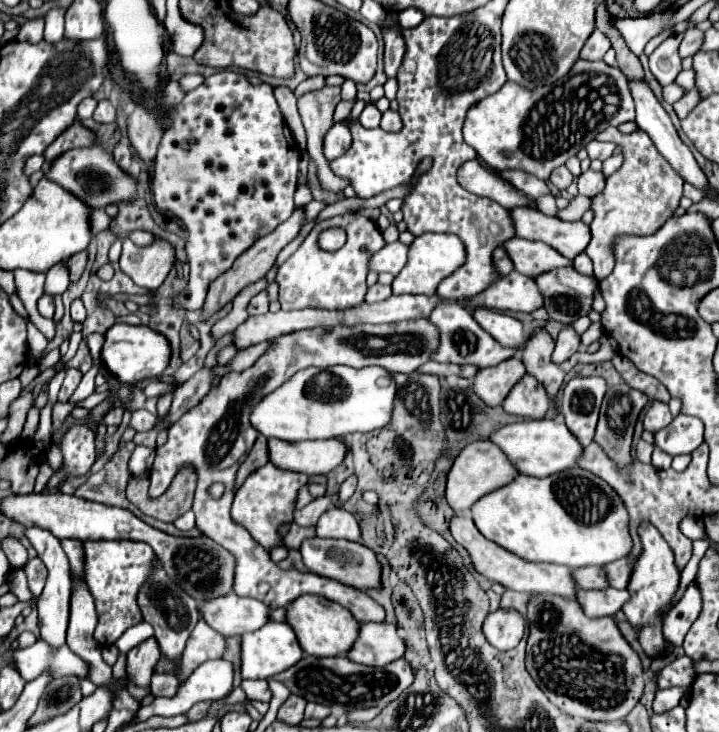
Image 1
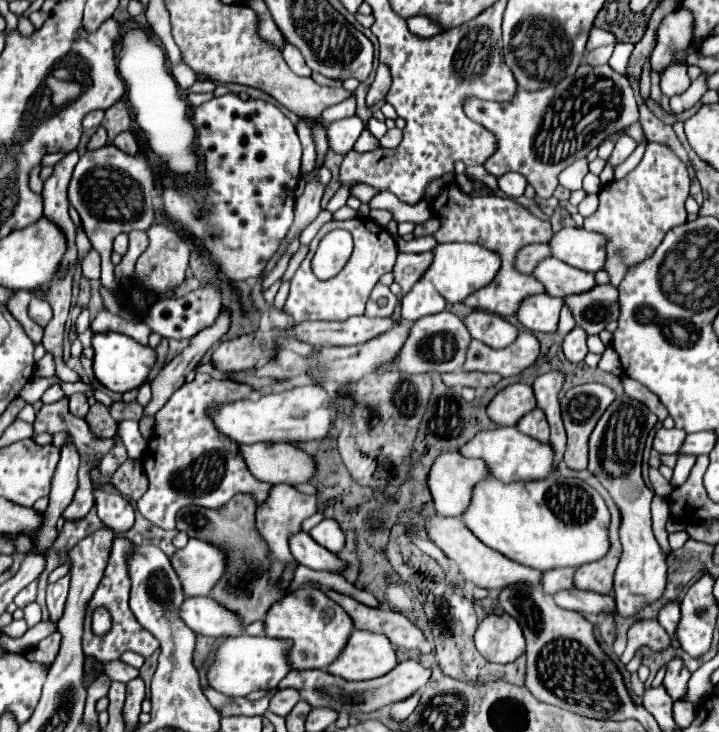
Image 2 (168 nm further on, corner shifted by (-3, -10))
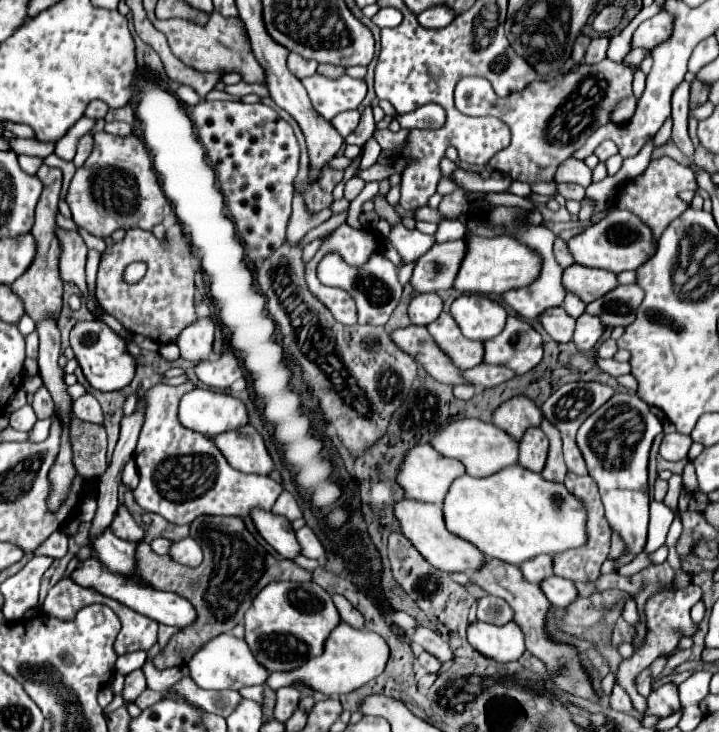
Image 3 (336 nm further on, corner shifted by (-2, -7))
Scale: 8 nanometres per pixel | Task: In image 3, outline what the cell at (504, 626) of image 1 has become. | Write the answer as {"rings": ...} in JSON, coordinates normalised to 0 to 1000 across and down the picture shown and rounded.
{"rings":[[[659,848],[651,854],[651,878],[670,895],[707,906],[720,903],[729,884],[729,865],[720,851],[709,848],[704,854],[684,854],[673,848]]]}

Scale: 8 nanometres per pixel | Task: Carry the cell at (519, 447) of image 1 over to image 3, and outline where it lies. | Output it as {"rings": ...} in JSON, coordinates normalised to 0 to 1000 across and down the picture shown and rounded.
{"rings":[[[640,572],[612,586],[604,594],[604,613],[620,624],[640,627],[648,635],[648,646],[656,652],[682,652],[709,635],[720,635],[720,602],[687,578],[673,578],[668,572]]]}

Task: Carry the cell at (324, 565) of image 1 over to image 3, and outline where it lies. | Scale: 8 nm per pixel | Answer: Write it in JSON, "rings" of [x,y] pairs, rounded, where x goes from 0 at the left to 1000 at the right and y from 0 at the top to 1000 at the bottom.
{"rings":[[[353,695],[350,701],[353,717],[359,723],[359,728],[395,761],[395,764],[409,764],[414,758],[420,758],[420,747],[412,736],[412,728],[406,723],[406,714],[398,706],[389,704],[378,704],[376,698],[362,698]]]}

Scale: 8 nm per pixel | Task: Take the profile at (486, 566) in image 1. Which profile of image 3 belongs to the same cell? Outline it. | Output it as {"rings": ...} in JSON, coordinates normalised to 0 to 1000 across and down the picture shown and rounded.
{"rings":[[[559,682],[556,687],[551,687],[548,701],[551,701],[551,709],[556,712],[559,728],[576,742],[576,747],[587,755],[587,761],[592,761],[598,772],[623,783],[648,783],[648,780],[662,783],[676,772],[676,761],[665,750],[659,750],[654,739],[645,739],[643,734],[634,734],[620,723],[618,701],[609,690],[584,687],[576,682]]]}

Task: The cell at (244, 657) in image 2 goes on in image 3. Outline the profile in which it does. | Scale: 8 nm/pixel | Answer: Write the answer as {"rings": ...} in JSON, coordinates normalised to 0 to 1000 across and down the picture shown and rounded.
{"rings":[[[309,865],[292,873],[289,881],[284,881],[259,908],[270,933],[281,941],[337,941],[339,936],[367,936],[376,922],[376,917],[356,903],[345,878],[320,865]]]}

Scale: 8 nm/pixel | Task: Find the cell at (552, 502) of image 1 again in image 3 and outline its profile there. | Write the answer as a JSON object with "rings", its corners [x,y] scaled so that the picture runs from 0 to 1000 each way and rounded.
{"rings":[[[726,635],[698,641],[698,646],[673,654],[654,649],[637,652],[620,676],[618,706],[620,720],[631,731],[659,742],[676,761],[715,772],[726,772],[754,755],[776,758],[804,750],[818,739],[812,684],[798,679],[784,660],[759,657],[751,646]]]}

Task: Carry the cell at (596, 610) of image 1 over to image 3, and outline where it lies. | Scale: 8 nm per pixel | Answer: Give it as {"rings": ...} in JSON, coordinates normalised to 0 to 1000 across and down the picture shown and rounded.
{"rings":[[[765,788],[765,791],[754,794],[751,802],[771,829],[790,829],[793,824],[798,824],[804,818],[804,807],[801,807],[798,796],[787,794],[782,788]]]}

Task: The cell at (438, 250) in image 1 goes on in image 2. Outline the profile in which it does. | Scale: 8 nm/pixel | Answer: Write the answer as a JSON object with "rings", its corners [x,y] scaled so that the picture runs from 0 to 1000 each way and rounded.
{"rings":[[[652,331],[611,333],[602,342],[602,347],[605,347],[605,355],[597,363],[597,369],[588,374],[583,388],[577,388],[574,396],[561,404],[561,413],[558,413],[561,437],[580,440],[588,432],[616,426],[622,413],[644,413],[652,402],[683,388],[683,380],[688,380],[697,366],[697,350],[666,333],[652,333]]]}

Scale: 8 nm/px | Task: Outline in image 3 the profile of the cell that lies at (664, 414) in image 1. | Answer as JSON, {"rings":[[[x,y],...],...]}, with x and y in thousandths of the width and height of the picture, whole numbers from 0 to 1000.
{"rings":[[[929,592],[929,594],[924,594],[924,600],[918,605],[918,622],[929,630],[946,630],[954,624],[960,608],[962,608],[960,594]]]}

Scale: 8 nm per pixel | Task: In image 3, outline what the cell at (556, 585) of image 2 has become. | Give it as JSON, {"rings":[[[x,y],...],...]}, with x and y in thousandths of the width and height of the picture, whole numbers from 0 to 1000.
{"rings":[[[748,758],[732,769],[726,769],[729,791],[737,796],[754,796],[757,791],[771,786],[771,761],[768,758]]]}

